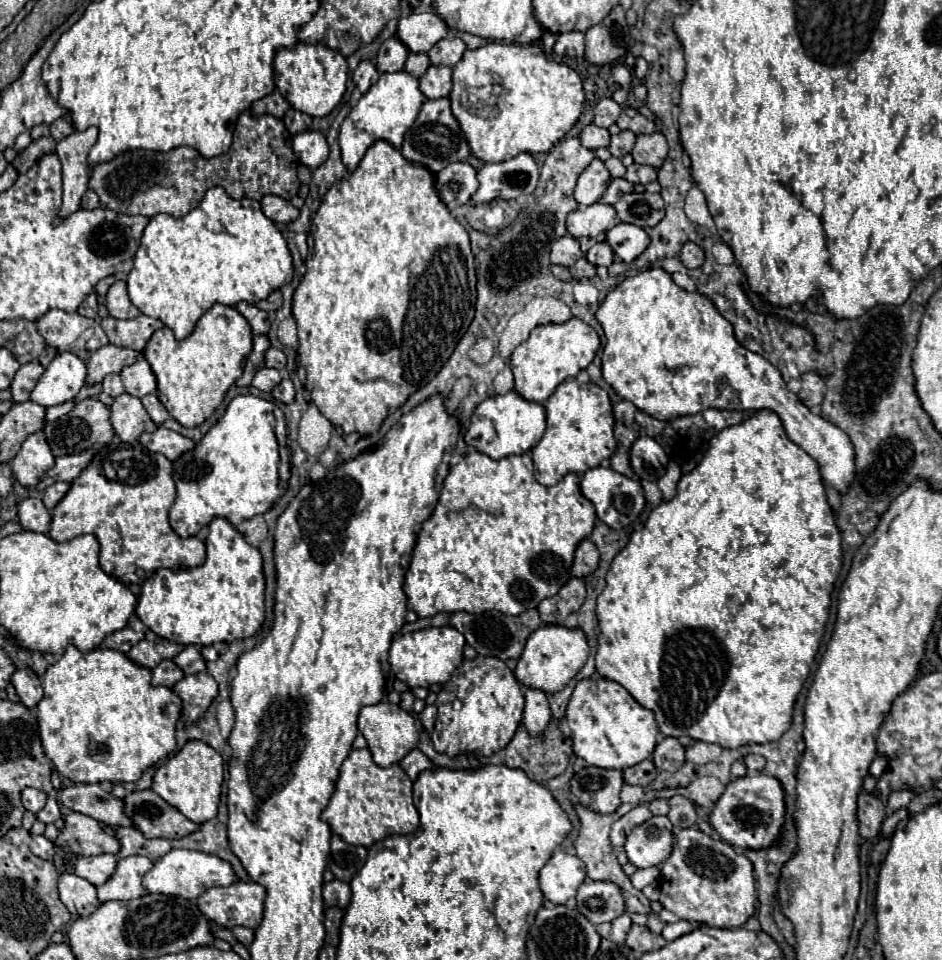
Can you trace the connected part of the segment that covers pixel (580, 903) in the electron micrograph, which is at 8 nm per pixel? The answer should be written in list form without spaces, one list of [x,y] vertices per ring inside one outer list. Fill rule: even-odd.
[[[607,881],[583,883],[577,891],[577,909],[593,925],[613,921],[625,911],[621,889]]]

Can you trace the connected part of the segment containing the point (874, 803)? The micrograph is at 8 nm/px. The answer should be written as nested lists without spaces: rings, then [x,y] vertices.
[[[861,793],[859,795],[859,809],[857,809],[857,819],[859,819],[859,835],[863,839],[873,839],[879,835],[881,831],[881,823],[885,819],[885,805],[881,803],[881,799],[877,795],[869,795],[869,793]]]

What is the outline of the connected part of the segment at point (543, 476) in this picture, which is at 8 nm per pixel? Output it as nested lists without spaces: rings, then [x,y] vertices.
[[[567,379],[555,389],[543,407],[547,413],[547,427],[541,441],[531,449],[535,479],[541,485],[555,485],[567,473],[585,473],[587,469],[601,465],[601,461],[609,459],[617,449],[611,401],[601,387],[593,383],[579,385],[573,379]]]

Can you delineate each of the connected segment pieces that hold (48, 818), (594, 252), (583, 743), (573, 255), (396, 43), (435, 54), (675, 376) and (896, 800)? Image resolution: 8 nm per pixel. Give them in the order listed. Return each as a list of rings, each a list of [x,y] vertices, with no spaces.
[[[49,797],[49,799],[47,799],[47,805],[37,813],[37,819],[43,821],[45,825],[49,825],[49,823],[55,823],[59,817],[61,817],[59,805],[57,805],[57,801],[55,801],[53,797]]]
[[[603,241],[603,243],[595,243],[585,257],[587,257],[587,261],[593,263],[595,267],[599,267],[599,265],[609,267],[609,265],[613,263],[613,251],[611,251],[611,247],[609,247],[605,241]]]
[[[597,673],[577,683],[569,699],[565,719],[571,729],[573,755],[585,759],[591,767],[621,771],[649,759],[657,745],[659,729],[653,713],[641,707],[625,687],[603,679]]]
[[[565,235],[559,241],[555,241],[551,247],[551,255],[549,255],[553,265],[563,265],[563,267],[571,267],[581,257],[583,253],[579,249],[579,241],[573,239],[571,235]]]
[[[391,37],[387,39],[379,53],[377,53],[377,71],[379,73],[395,73],[395,71],[401,71],[405,61],[407,61],[407,47],[397,39],[397,37]]]
[[[459,37],[453,39],[441,39],[439,43],[435,43],[435,47],[427,53],[431,65],[437,67],[453,67],[465,53],[465,43]]]
[[[649,269],[625,279],[621,285],[611,289],[595,317],[601,323],[607,339],[601,359],[603,379],[615,389],[619,399],[631,401],[639,411],[659,421],[673,421],[683,415],[695,415],[709,407],[727,411],[771,409],[779,415],[787,437],[819,463],[821,475],[829,485],[833,485],[837,491],[845,491],[851,483],[855,471],[855,455],[849,437],[839,427],[805,407],[797,395],[785,387],[785,381],[781,379],[777,367],[767,363],[761,355],[755,355],[741,347],[733,337],[731,323],[717,313],[707,297],[699,293],[687,293],[685,289],[677,287],[671,281],[671,275],[663,269]]]
[[[893,791],[887,799],[887,815],[891,815],[893,811],[901,809],[901,807],[907,807],[909,801],[913,799],[913,791]]]

